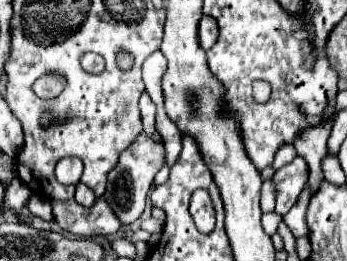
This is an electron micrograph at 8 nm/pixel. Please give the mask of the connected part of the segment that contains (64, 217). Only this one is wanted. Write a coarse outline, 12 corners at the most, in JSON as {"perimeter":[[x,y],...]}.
{"perimeter":[[103,197],[93,207],[51,200],[53,219],[77,237],[113,235],[119,219]]}

